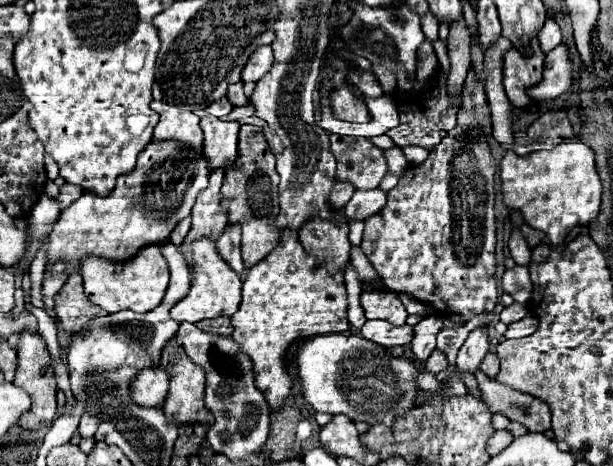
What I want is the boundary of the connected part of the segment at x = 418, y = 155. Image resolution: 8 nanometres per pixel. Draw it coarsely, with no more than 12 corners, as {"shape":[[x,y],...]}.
{"shape":[[405,146],[403,152],[411,164],[421,164],[429,154],[419,146]]}

